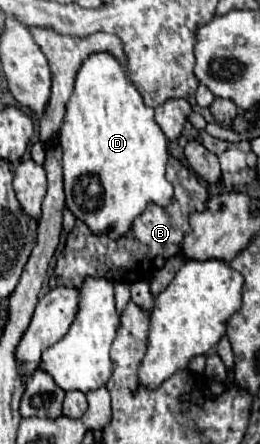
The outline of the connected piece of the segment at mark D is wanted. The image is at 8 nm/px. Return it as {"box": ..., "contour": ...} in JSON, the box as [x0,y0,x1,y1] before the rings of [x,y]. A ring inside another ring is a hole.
{"box":[58,52,174,238],"contour":[[[94,52],[82,62],[76,74],[74,92],[66,106],[66,118],[58,142],[62,148],[66,206],[76,218],[82,218],[94,234],[110,228],[110,238],[120,238],[130,230],[134,218],[138,218],[148,204],[162,208],[170,204],[174,190],[164,176],[168,162],[168,138],[154,122],[154,108],[144,104],[140,90],[128,80],[124,66],[110,52]]]}

